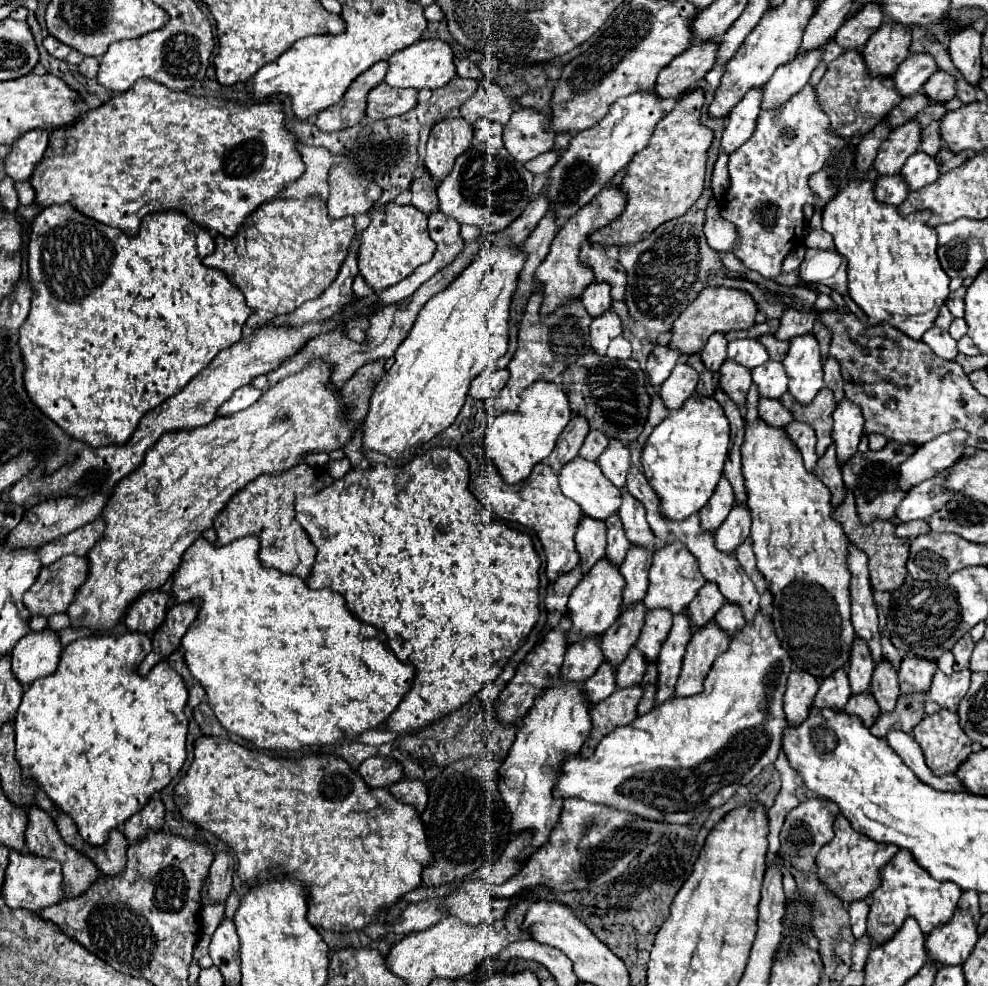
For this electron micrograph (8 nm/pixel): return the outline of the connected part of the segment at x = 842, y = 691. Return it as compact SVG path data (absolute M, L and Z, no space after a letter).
M839 668L837 672L833 672L831 676L827 676L821 686L819 692L815 694L813 704L817 708L835 708L835 710L843 710L847 700L851 696L851 688L849 688L849 678L845 676L845 670Z

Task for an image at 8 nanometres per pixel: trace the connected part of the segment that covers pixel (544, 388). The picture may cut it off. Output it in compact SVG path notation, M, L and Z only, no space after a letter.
M537 380L523 392L517 412L497 414L487 430L485 450L503 480L507 484L517 484L525 480L531 474L531 468L537 462L543 462L543 458L553 452L559 432L567 426L571 416L573 414L569 408L569 398L565 396L561 384L547 380Z

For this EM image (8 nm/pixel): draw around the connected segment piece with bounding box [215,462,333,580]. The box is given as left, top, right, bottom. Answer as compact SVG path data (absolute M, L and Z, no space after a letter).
M305 462L293 466L291 470L279 476L259 476L249 486L239 490L233 500L225 506L225 510L217 518L217 542L215 546L231 544L243 536L257 536L261 542L259 560L267 568L275 568L283 574L295 574L303 580L311 576L311 568L315 564L315 546L309 542L305 530L295 522L295 496L297 494L313 494L323 486L333 484L327 468L309 466Z

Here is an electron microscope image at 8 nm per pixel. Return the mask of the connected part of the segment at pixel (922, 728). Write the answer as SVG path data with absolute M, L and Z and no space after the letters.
M939 710L933 716L925 716L915 728L913 728L913 738L919 742L925 754L925 762L931 768L933 774L943 776L943 774L953 774L961 766L963 760L969 758L971 754L971 740L959 726L959 716L949 710Z

